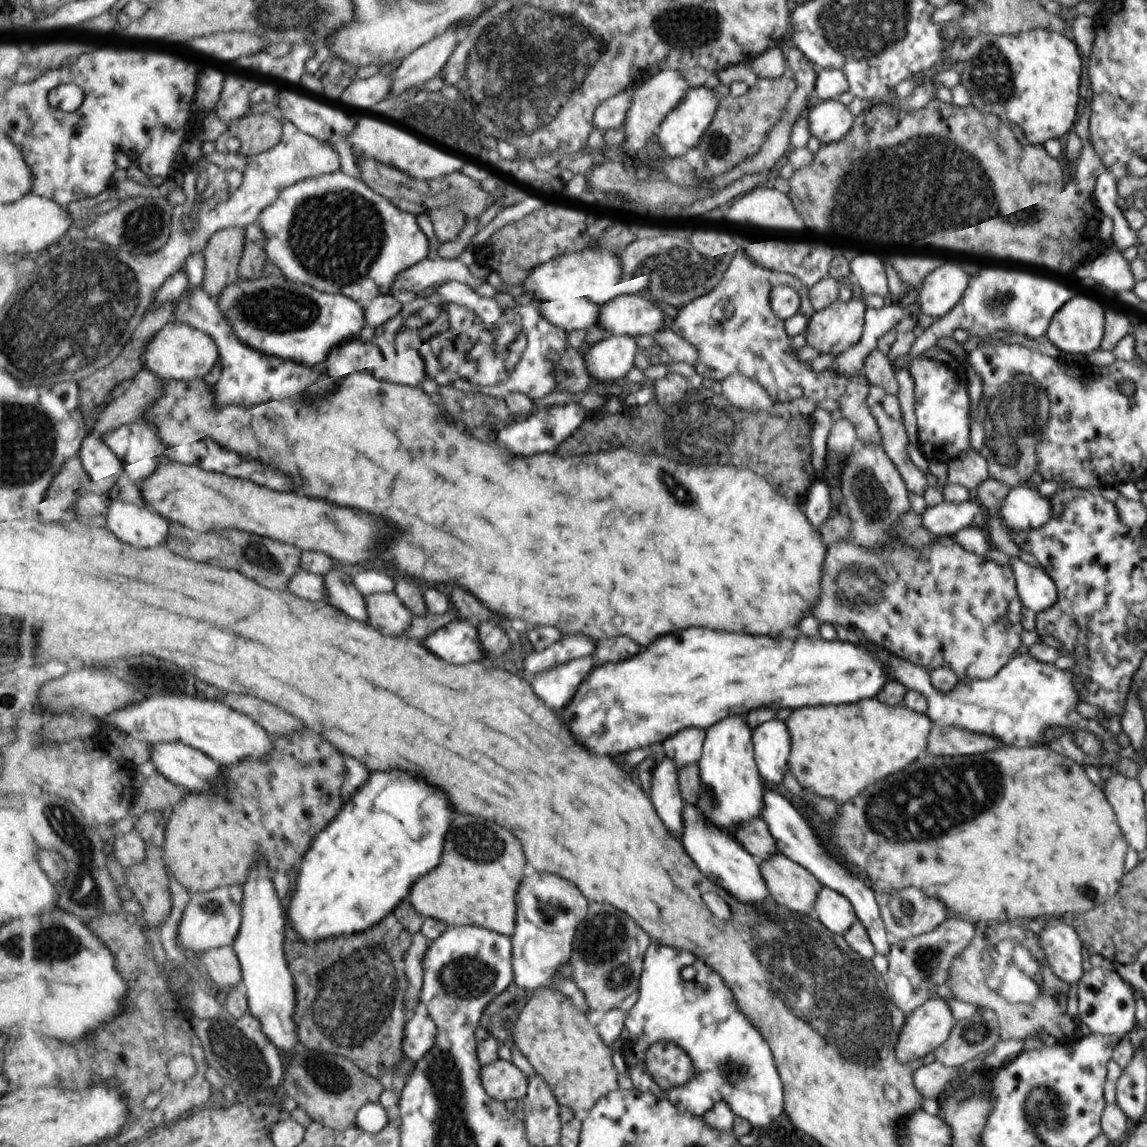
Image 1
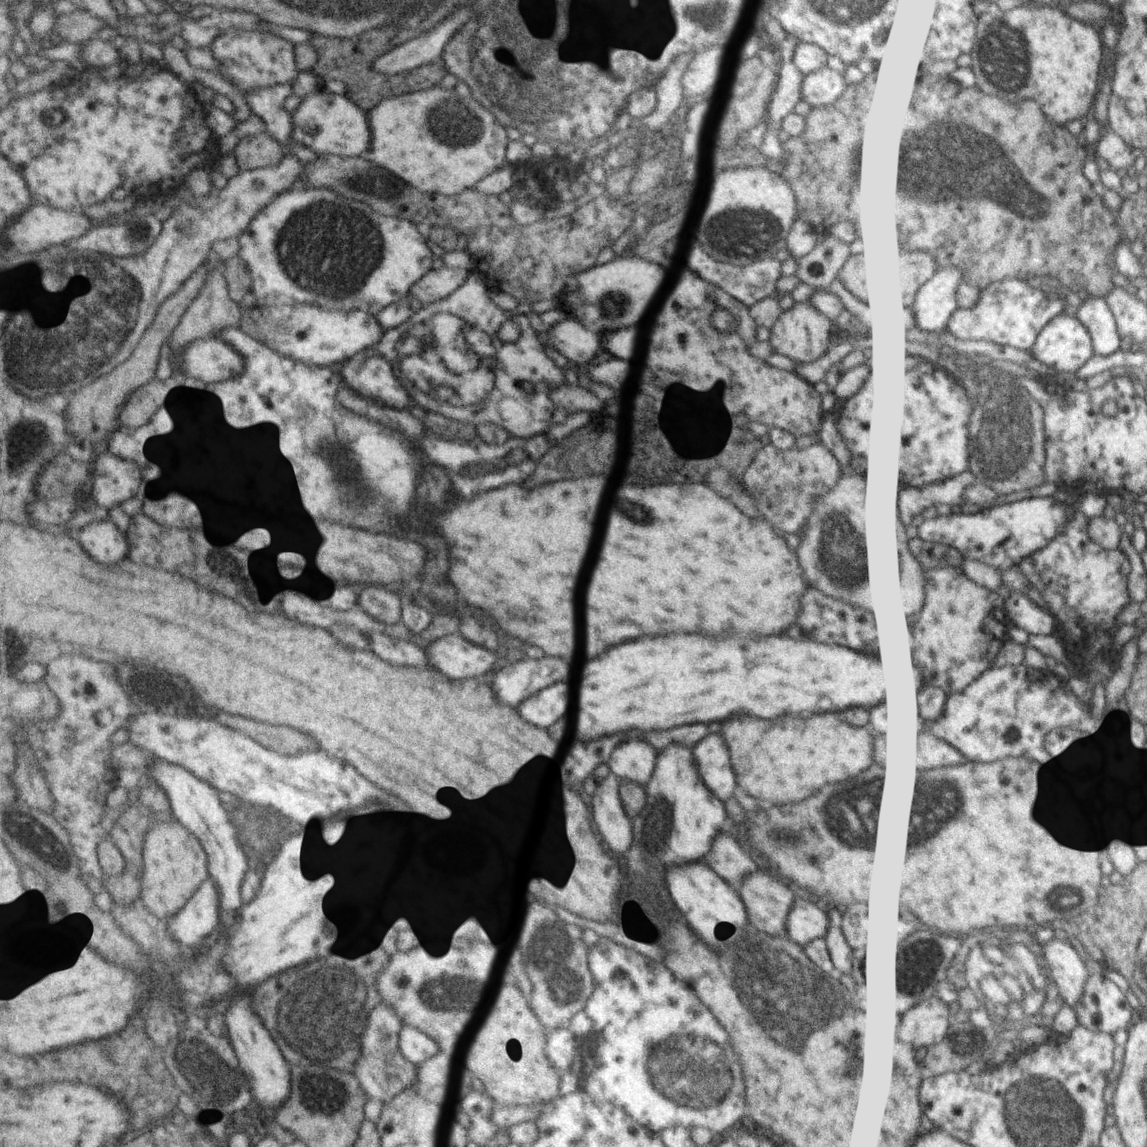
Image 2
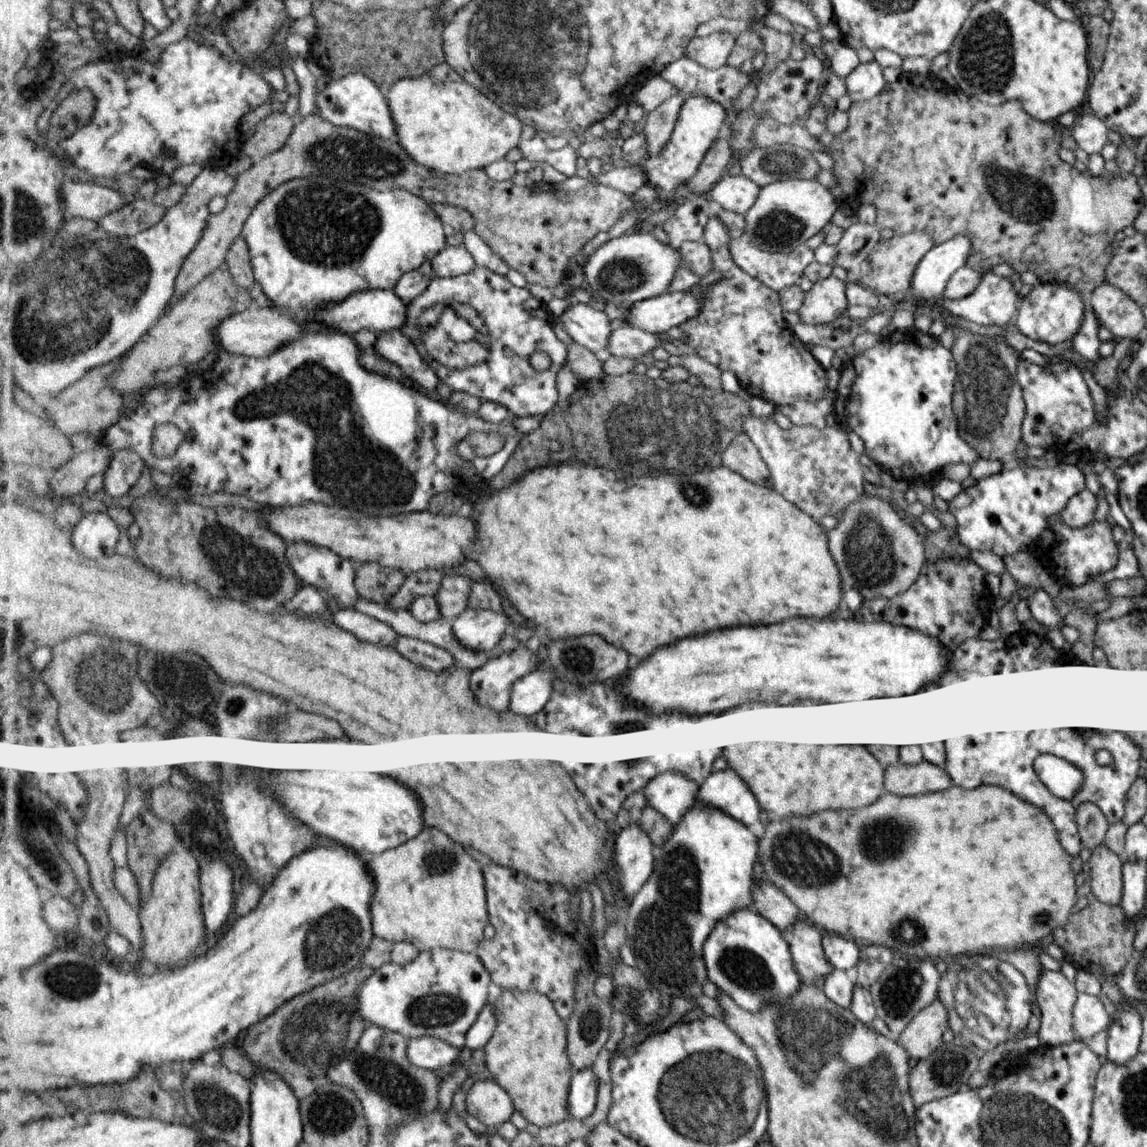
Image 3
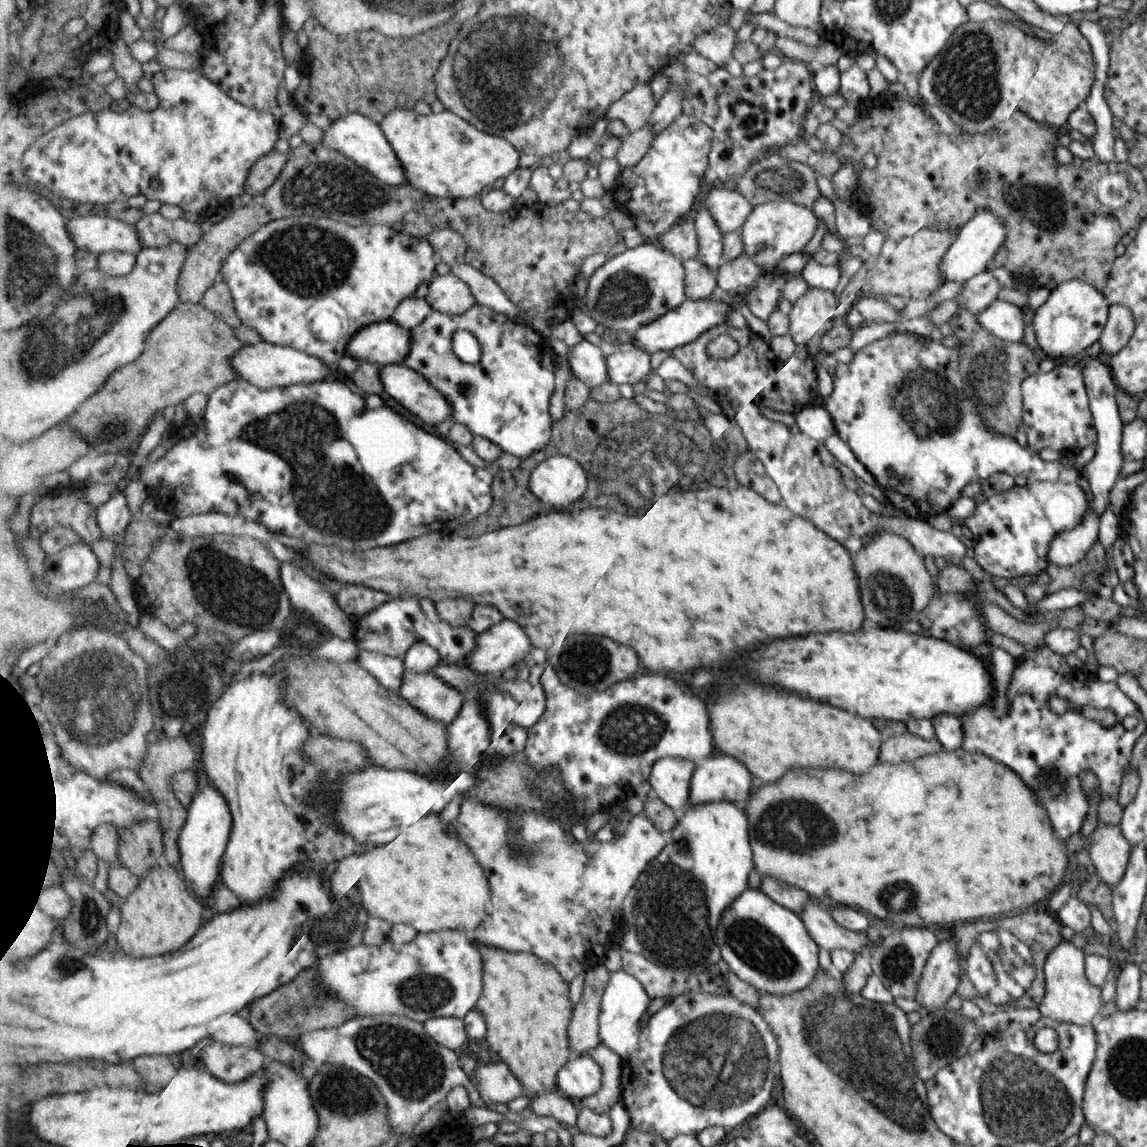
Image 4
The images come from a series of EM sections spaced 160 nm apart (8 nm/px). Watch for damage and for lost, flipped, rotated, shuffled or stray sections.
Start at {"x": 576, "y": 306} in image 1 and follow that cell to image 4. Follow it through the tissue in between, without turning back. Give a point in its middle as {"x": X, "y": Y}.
{"x": 587, "y": 360}

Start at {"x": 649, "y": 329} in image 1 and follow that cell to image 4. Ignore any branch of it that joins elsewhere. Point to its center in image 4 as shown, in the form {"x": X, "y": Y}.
{"x": 682, "y": 326}

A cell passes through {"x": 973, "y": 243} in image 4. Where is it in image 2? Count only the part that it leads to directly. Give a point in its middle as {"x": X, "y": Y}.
{"x": 937, "y": 301}

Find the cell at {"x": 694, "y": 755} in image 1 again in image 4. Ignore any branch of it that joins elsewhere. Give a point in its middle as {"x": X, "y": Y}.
{"x": 670, "y": 781}

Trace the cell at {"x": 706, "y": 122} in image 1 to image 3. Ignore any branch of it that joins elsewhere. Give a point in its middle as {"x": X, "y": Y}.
{"x": 698, "y": 126}

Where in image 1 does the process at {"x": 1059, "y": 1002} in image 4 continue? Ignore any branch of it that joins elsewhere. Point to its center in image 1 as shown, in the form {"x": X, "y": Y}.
{"x": 1063, "y": 948}

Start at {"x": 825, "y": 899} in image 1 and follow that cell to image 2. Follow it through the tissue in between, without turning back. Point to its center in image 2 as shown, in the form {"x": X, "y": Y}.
{"x": 807, "y": 922}

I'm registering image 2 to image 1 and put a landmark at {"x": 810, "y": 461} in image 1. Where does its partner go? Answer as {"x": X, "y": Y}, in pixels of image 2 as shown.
{"x": 764, "y": 476}

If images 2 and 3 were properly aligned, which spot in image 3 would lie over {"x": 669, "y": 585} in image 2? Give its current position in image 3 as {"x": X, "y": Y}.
{"x": 702, "y": 571}

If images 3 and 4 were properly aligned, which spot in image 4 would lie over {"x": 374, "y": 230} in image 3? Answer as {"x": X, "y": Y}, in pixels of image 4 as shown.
{"x": 366, "y": 264}

